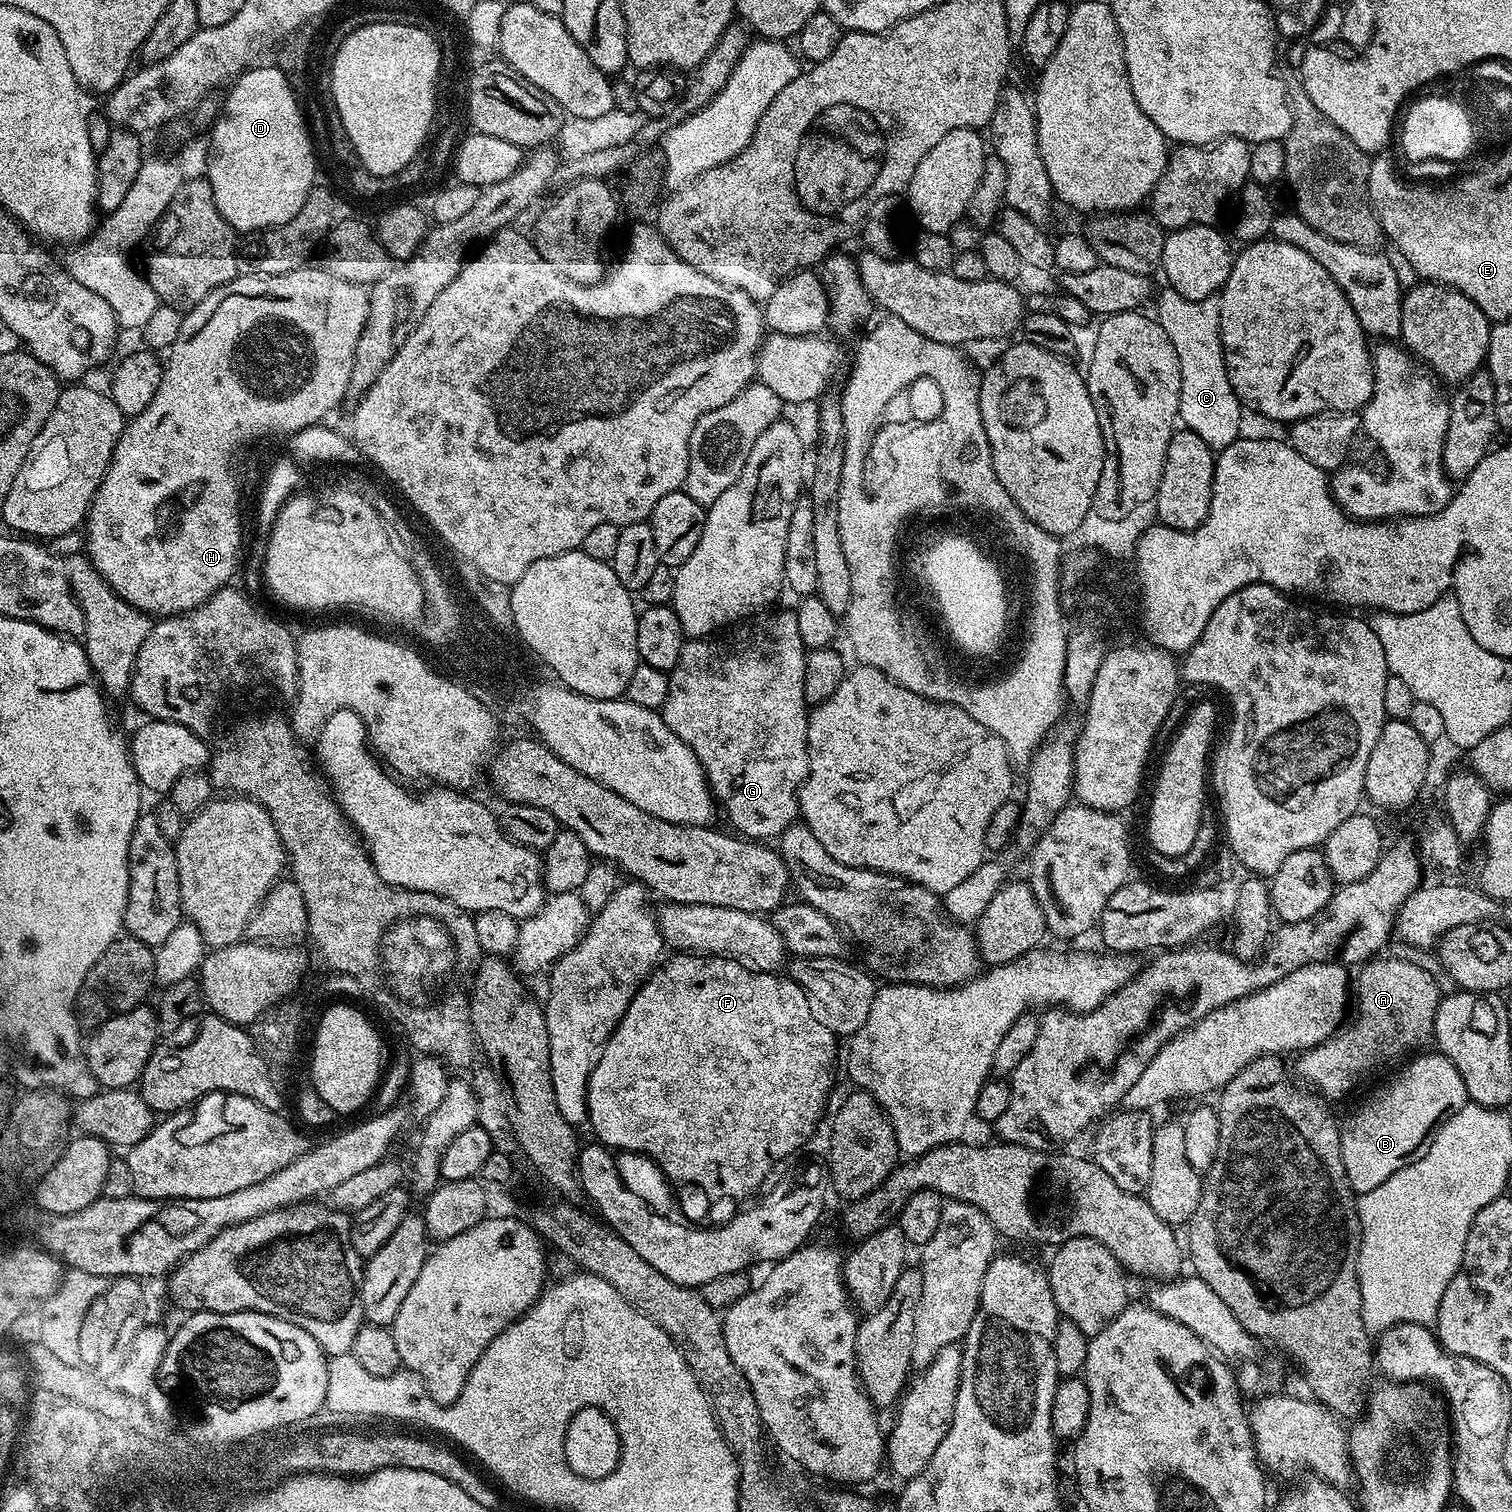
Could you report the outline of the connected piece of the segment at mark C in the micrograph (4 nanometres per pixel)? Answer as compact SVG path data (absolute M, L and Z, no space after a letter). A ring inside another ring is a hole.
M1161 287L1162 290L1155 297L1155 319L1162 326L1164 333L1170 338L1174 350L1178 354L1180 363L1180 414L1179 423L1198 434L1206 446L1213 450L1219 450L1230 446L1235 440L1241 439L1240 412L1242 405L1240 399L1234 394L1230 386L1230 378L1224 361L1224 347L1222 346L1222 334L1220 333L1220 301L1216 296L1208 296L1204 300L1181 300L1173 288Z

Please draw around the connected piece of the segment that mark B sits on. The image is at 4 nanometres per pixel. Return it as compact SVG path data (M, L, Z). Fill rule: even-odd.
M1432 1050L1429 1056L1420 1056L1417 1060L1409 1059L1404 1069L1385 1086L1381 1092L1376 1092L1373 1096L1368 1096L1352 1113L1348 1116L1348 1121L1343 1121L1340 1128L1340 1153L1342 1154L1342 1162L1346 1166L1346 1178L1350 1182L1353 1193L1363 1194L1374 1190L1374 1186L1382 1186L1382 1182L1386 1182L1386 1178L1390 1178L1390 1174L1398 1174L1398 1170L1402 1170L1402 1166L1410 1166L1414 1162L1418 1162L1426 1154L1426 1150L1430 1150L1432 1138L1435 1136L1439 1128L1454 1114L1458 1114L1458 1110L1462 1110L1464 1104L1469 1103L1468 1091L1462 1082L1462 1074L1458 1074L1458 1070L1454 1066L1454 1062L1450 1062L1445 1056L1440 1055L1439 1051Z

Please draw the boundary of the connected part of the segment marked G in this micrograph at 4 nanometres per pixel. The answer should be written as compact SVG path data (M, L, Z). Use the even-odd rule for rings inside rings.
M795 611L772 612L757 615L723 634L713 635L711 638L692 638L685 643L678 662L672 667L668 681L670 682L670 694L666 698L662 709L662 715L666 726L690 746L690 750L700 759L704 768L704 775L708 777L708 787L712 795L718 801L719 807L728 815L728 820L733 824L735 831L741 837L751 838L757 842L768 842L773 838L779 838L791 824L797 823L800 816L800 787L808 776L808 717L810 705L804 698L804 679L806 678L806 658L808 652L803 644L802 635L798 630L798 618Z

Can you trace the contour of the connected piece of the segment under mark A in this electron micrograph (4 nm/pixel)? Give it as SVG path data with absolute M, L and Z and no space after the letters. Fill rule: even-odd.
M1373 958L1359 969L1360 972L1354 976L1354 1008L1356 1004L1356 1017L1352 1024L1345 1023L1328 1040L1321 1044L1314 1045L1310 1049L1301 1051L1295 1057L1296 1072L1305 1080L1303 1083L1309 1089L1315 1090L1325 1101L1340 1100L1343 1096L1348 1096L1360 1084L1360 1079L1367 1072L1372 1072L1375 1068L1380 1068L1383 1064L1388 1064L1391 1060L1396 1060L1399 1056L1407 1057L1411 1048L1416 1048L1419 1044L1429 1043L1432 1036L1432 1027L1436 1010L1442 999L1442 991L1436 985L1436 980L1429 973L1427 967L1414 965L1412 961L1397 960L1388 958L1380 960Z

